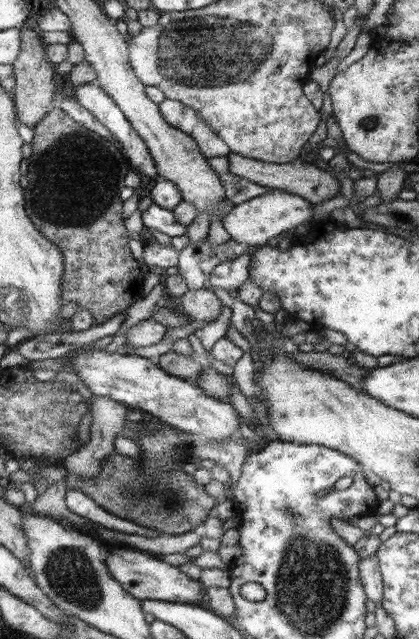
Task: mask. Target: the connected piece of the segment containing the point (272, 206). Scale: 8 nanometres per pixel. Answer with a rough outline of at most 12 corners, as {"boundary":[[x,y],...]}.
{"boundary":[[273,190],[235,205],[222,221],[231,239],[263,246],[312,225],[314,206]]}

